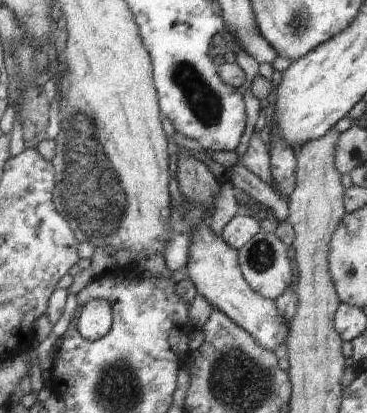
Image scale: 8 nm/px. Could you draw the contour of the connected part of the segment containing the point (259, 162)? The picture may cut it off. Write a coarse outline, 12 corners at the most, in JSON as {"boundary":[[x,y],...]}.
{"boundary":[[250,133],[238,163],[278,195],[270,177],[268,150]]}

